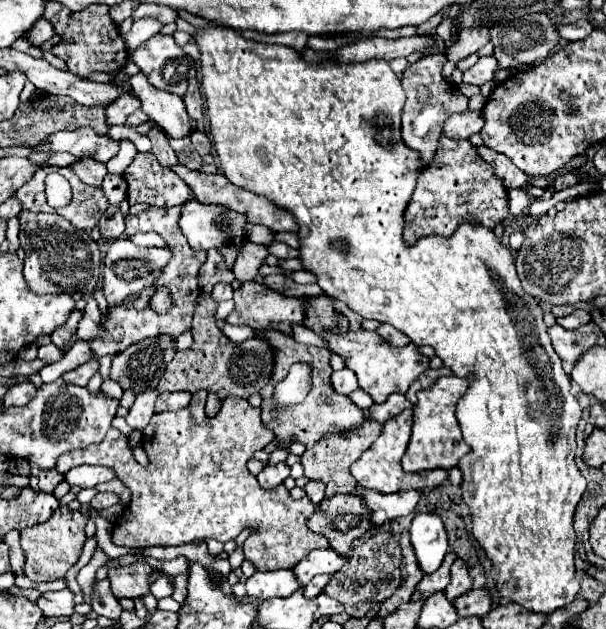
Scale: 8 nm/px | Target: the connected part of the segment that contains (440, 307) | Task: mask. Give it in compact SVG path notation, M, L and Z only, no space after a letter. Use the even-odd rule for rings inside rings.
M203 27L195 37L195 43L201 49L201 89L207 97L207 113L211 121L211 137L215 143L215 151L219 155L221 171L233 185L239 185L251 193L267 197L275 207L289 211L297 225L299 237L299 259L303 263L303 271L309 271L317 277L317 285L331 297L347 303L349 309L357 311L365 319L377 319L381 323L389 323L401 333L405 333L415 345L431 345L435 355L447 365L455 375L473 373L473 383L467 393L457 403L457 421L463 431L465 443L471 452L459 461L459 469L463 471L463 501L467 503L473 519L473 537L497 569L495 589L501 597L507 597L533 613L553 613L555 609L571 603L579 593L579 583L575 583L575 531L573 531L573 513L575 505L583 497L585 479L575 465L575 429L581 419L581 405L571 389L571 379L561 367L561 359L553 351L551 339L547 335L547 325L543 323L543 309L539 303L523 291L513 253L501 245L493 229L485 229L481 223L465 219L453 235L429 235L421 237L415 245L403 241L403 213L411 201L413 189L417 185L417 177L425 165L421 165L421 153L409 149L405 141L401 141L401 115L405 104L405 91L401 89L399 77L391 71L389 63L383 59L371 59L365 63L335 63L331 59L323 63L307 65L301 59L301 53L283 47L283 45L261 45L257 41L243 39L233 29L221 27ZM335 241L343 241L343 249L333 249Z

